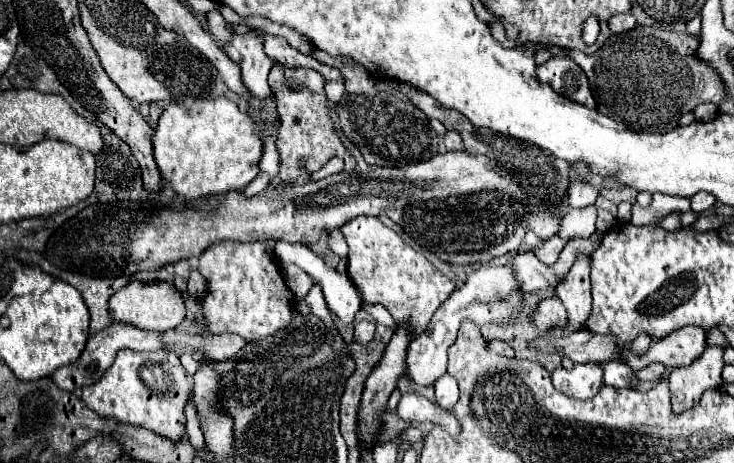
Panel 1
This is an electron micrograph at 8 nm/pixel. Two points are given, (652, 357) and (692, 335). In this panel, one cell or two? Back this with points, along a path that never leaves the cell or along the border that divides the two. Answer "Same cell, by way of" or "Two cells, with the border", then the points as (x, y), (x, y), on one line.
Same cell, by way of (680, 338)

